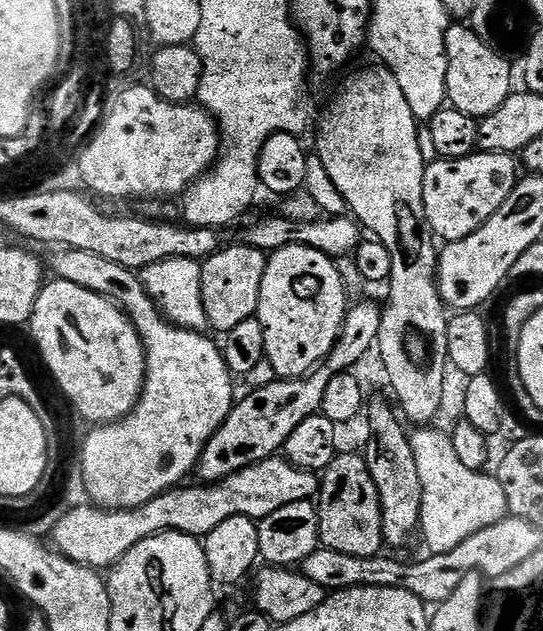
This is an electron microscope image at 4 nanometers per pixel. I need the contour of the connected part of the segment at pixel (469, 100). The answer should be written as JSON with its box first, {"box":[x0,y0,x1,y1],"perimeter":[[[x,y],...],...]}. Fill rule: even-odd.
{"box":[446,22,511,118],"perimeter":[[[454,22],[446,30],[446,57],[448,58],[448,78],[446,79],[446,99],[449,107],[464,114],[481,118],[492,114],[492,110],[509,98],[511,61],[501,52],[492,50],[473,30],[462,22]]]}

